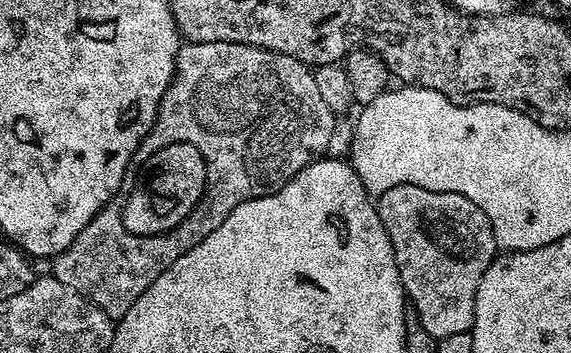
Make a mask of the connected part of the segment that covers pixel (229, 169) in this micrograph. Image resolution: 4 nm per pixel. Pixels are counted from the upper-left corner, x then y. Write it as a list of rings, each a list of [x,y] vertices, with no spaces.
[[[184,42],[175,58],[175,75],[161,97],[159,112],[150,133],[143,138],[142,150],[152,153],[177,142],[196,146],[207,163],[206,191],[196,207],[181,217],[181,229],[167,231],[165,235],[159,235],[159,239],[149,239],[147,233],[131,231],[125,223],[125,210],[121,205],[101,208],[77,233],[73,245],[54,256],[53,277],[61,281],[61,285],[96,303],[110,319],[117,321],[129,313],[129,305],[133,305],[133,301],[157,281],[166,267],[193,249],[193,245],[209,237],[209,233],[213,233],[213,229],[217,229],[237,205],[281,189],[294,175],[301,173],[305,165],[320,158],[329,145],[336,118],[336,112],[331,111],[321,98],[314,70],[308,64],[276,51],[240,43]]]

